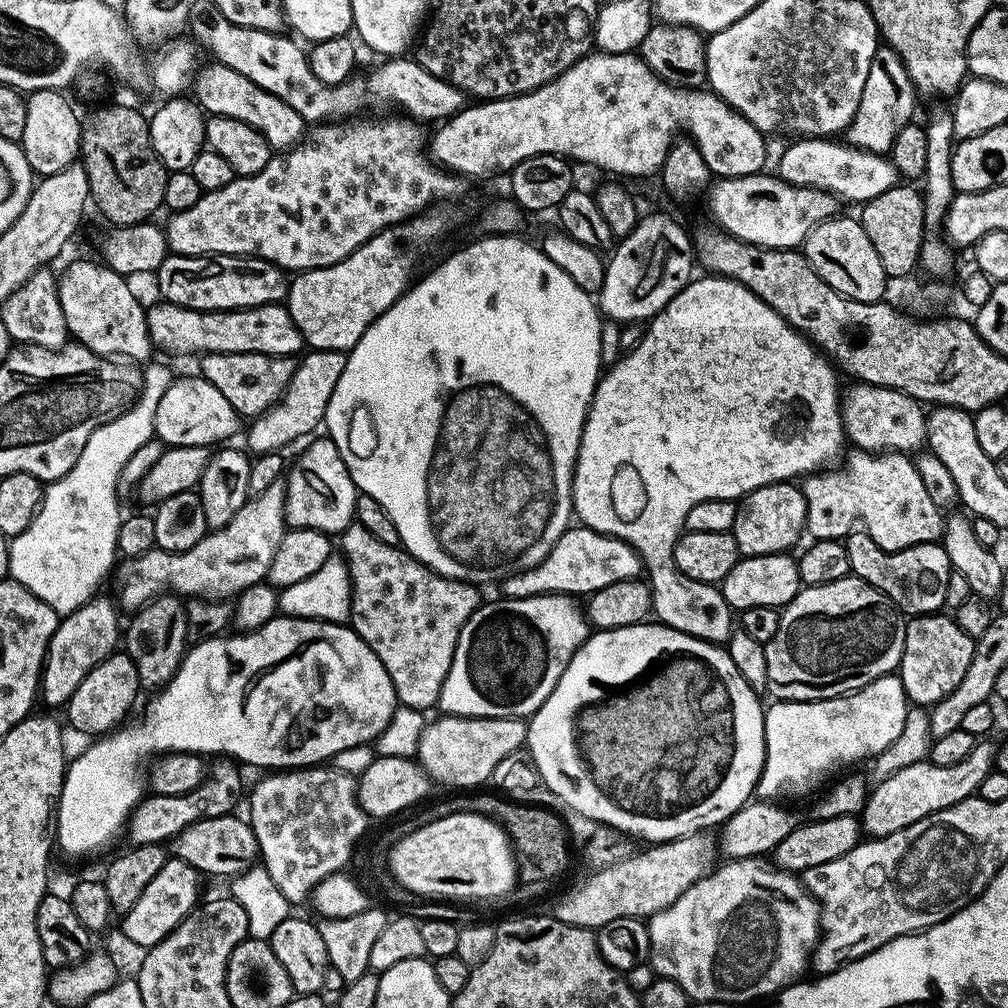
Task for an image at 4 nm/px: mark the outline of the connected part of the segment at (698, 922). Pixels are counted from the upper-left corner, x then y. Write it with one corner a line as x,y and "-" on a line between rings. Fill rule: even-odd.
747,856
745,860
728,860
712,869
702,877
686,894
682,894
670,906
658,910
653,916
647,917
650,946
648,960
656,971
657,977
673,980
686,990
689,1001
709,1000
712,1004
744,1004
747,1000
756,1000
759,996
771,998
782,988
795,984
809,971
810,957
816,950
816,942
820,938
820,901
815,900
804,887
801,877
773,866
767,859

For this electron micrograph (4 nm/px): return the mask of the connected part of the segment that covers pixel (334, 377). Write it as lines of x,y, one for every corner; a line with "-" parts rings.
313,349
305,353
296,365
283,398
275,407
268,409
260,417
255,417
251,424
246,442
255,455
281,451
294,440
308,435
323,423
326,406
330,402
330,394
342,376
348,357
340,351
322,351

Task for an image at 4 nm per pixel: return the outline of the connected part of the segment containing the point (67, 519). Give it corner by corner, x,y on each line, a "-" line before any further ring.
151,364
143,369
144,385
136,401
118,418
98,426
98,430
90,434
78,462
74,462
65,476
45,487
44,500
30,526
26,526
22,534
11,537
8,576
52,607
57,617
68,616
93,599
98,592
96,587
107,576
109,579
117,563
116,539
122,511
116,496
122,466
130,462
130,454
134,454
138,446
153,439
158,402
162,402
162,394
166,394
174,379
174,373
166,365

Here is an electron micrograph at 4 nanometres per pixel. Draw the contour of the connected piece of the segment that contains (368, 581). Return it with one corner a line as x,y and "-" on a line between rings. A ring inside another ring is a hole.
355,522
344,529
338,544
344,547
342,559
352,579
350,627
386,666
401,705
435,709
440,703
442,682
450,674
458,634
482,603
481,589
430,570
403,547
378,542
366,526

